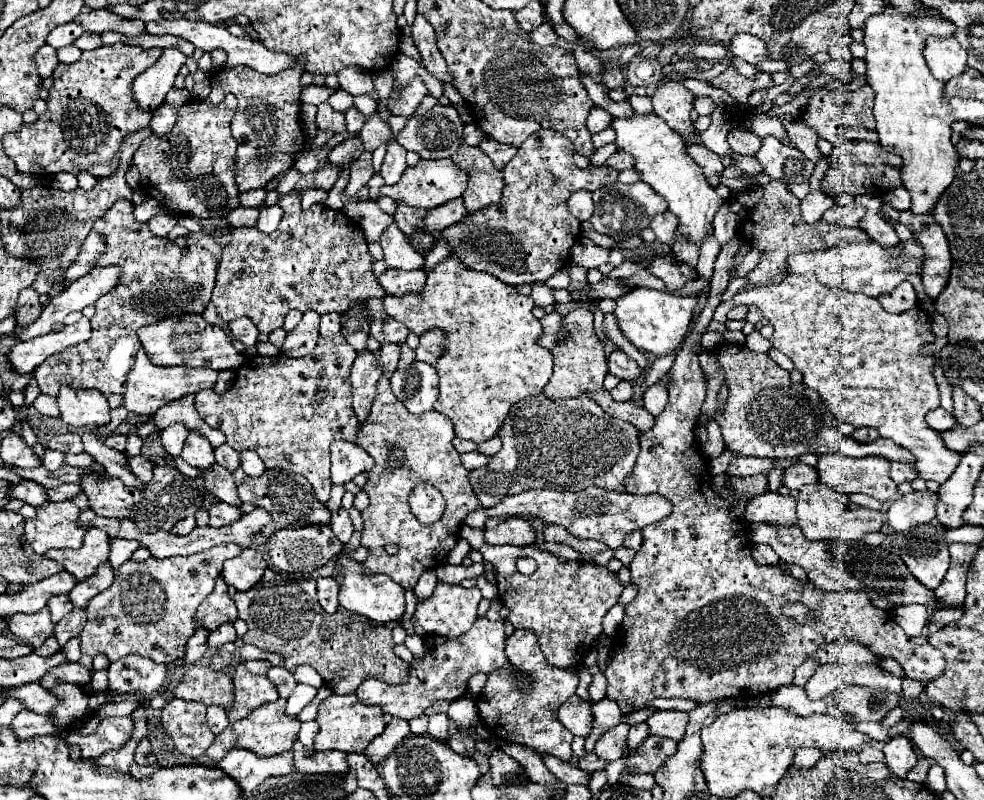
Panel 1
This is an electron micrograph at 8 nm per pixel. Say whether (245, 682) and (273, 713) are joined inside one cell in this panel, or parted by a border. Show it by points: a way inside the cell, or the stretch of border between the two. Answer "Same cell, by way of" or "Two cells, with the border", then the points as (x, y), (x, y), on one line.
Two cells, with the border (230, 726), (237, 721), (245, 719), (246, 716), (249, 716), (249, 713), (252, 713), (252, 710), (259, 708), (262, 704), (276, 702), (279, 697)

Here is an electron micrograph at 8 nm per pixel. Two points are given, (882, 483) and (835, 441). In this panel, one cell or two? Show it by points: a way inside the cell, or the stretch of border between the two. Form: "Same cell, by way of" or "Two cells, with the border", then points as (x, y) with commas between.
Two cells, with the border (819, 457), (829, 453), (840, 453), (854, 458), (876, 455), (883, 456), (886, 460), (889, 460), (891, 462)

